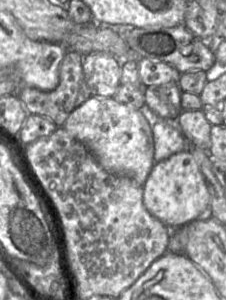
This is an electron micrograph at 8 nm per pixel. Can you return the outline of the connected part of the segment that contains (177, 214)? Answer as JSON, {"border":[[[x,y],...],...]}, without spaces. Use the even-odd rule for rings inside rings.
{"border":[[[184,150],[155,163],[143,185],[143,204],[147,211],[170,229],[197,220],[210,207],[210,195],[192,153]]]}

